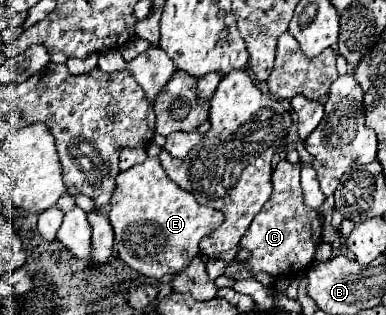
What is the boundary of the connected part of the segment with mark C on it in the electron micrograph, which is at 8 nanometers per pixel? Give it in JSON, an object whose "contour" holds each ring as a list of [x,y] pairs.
{"contour":[[[280,161],[272,173],[274,191],[270,199],[264,203],[262,211],[254,217],[252,225],[240,239],[240,249],[248,249],[252,255],[248,261],[232,261],[226,265],[226,273],[232,279],[248,279],[260,271],[272,276],[290,276],[292,269],[306,269],[314,261],[314,251],[322,241],[322,221],[318,211],[304,203],[302,187],[300,187],[300,163],[292,165],[288,161]]]}

